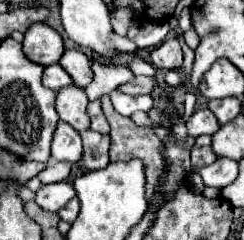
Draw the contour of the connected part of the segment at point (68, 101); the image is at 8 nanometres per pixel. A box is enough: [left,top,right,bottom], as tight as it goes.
[56,84,90,132]

